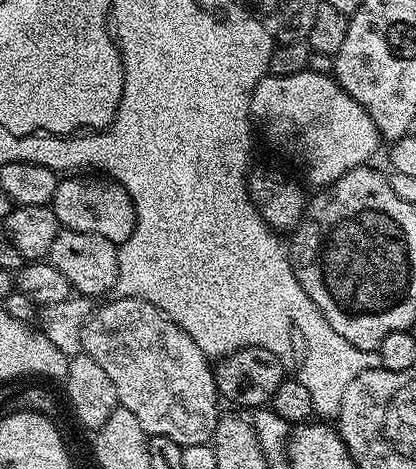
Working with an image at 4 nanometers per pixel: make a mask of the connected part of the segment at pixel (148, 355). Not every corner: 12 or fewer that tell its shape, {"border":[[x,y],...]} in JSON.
{"border":[[119,297],[82,352],[153,437],[206,445],[212,362],[153,303]]}

